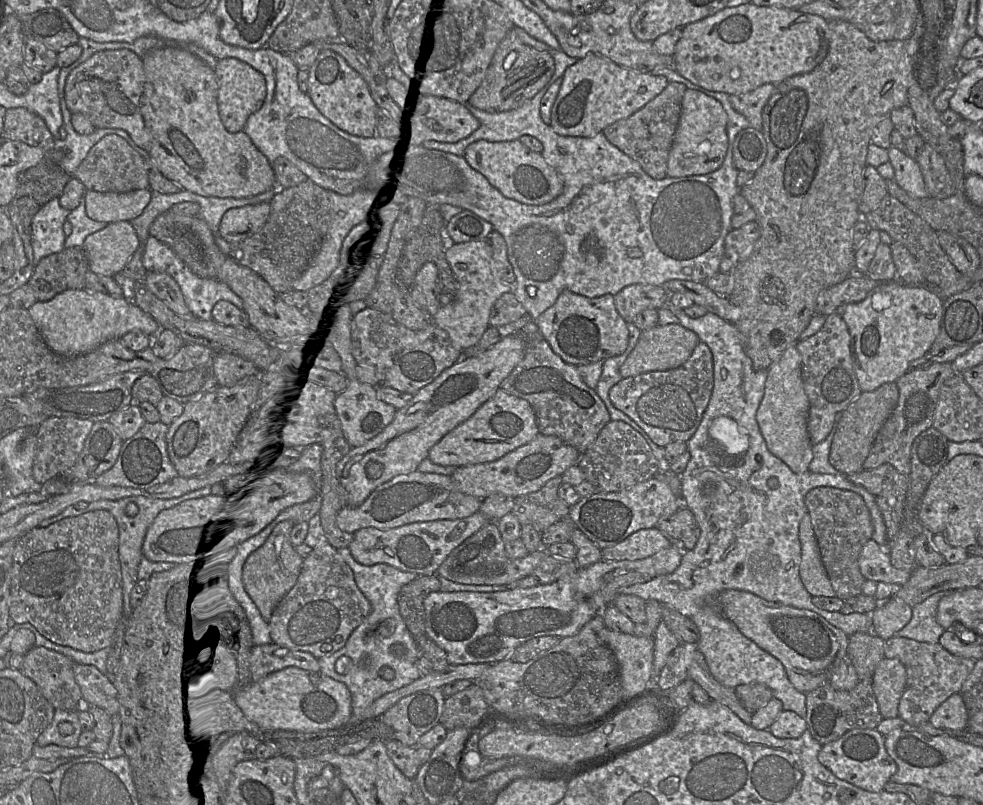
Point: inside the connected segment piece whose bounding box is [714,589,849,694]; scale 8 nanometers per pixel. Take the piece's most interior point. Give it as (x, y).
(810, 648)

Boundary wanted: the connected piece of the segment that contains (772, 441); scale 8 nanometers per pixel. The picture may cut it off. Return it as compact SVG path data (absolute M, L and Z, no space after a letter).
M791 345L767 370L764 395L756 420L768 450L796 474L808 472L813 458L813 444L807 430L808 410L809 400L801 375L801 355L796 345Z

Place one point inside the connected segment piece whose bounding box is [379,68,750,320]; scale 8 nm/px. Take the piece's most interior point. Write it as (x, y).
(613, 225)

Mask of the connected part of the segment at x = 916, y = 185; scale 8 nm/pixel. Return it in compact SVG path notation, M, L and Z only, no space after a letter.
M891 146L887 150L889 162L895 172L894 181L898 186L914 198L923 199L929 197L918 162L895 147Z

